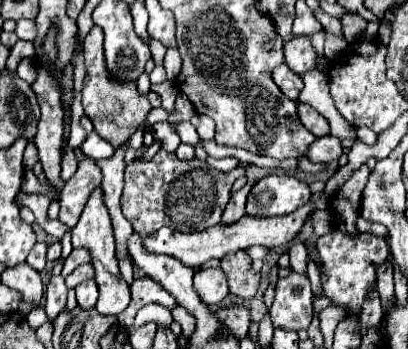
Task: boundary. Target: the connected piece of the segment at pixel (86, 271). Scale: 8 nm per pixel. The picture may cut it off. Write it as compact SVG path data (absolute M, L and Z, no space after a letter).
M84 264L84 266L78 266L78 268L66 278L66 286L68 286L68 288L76 288L80 282L90 280L90 278L94 278L92 264Z

